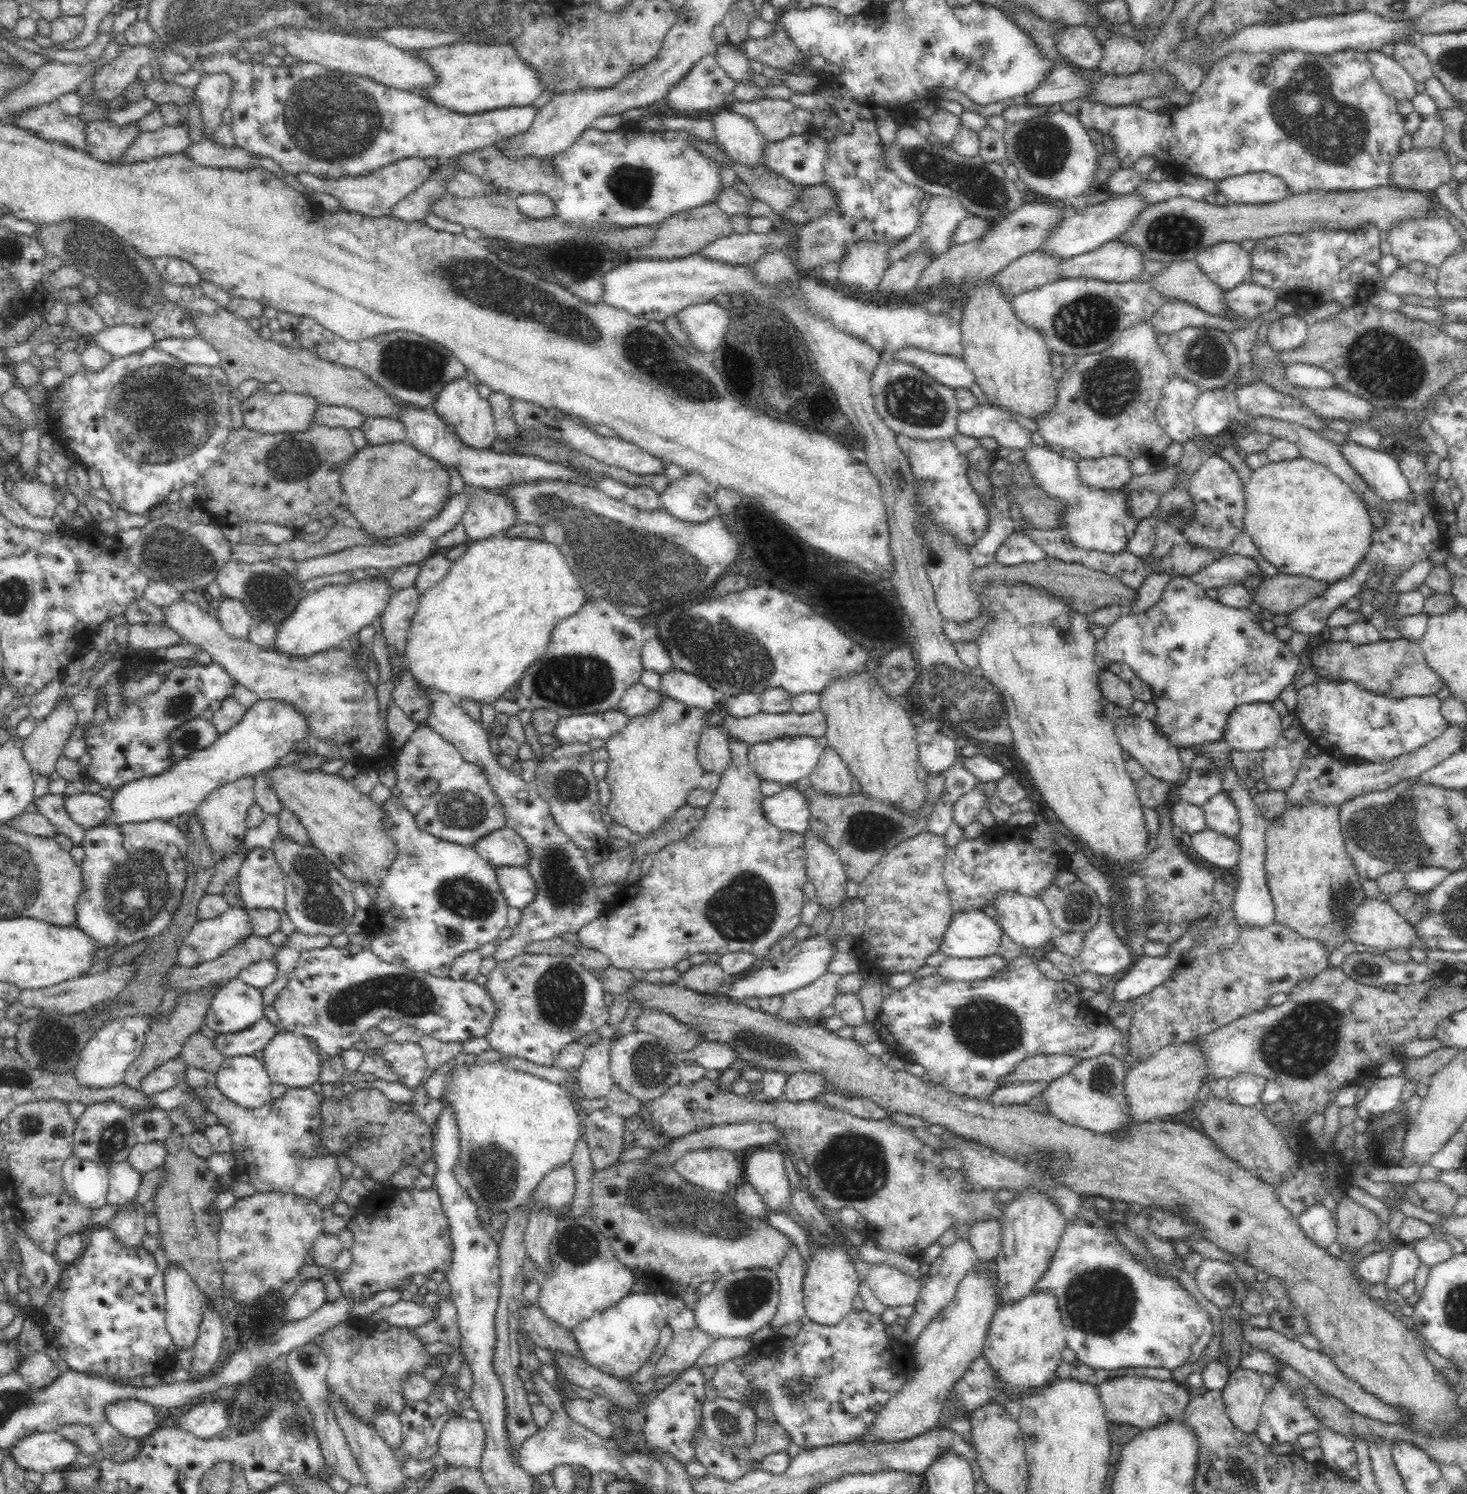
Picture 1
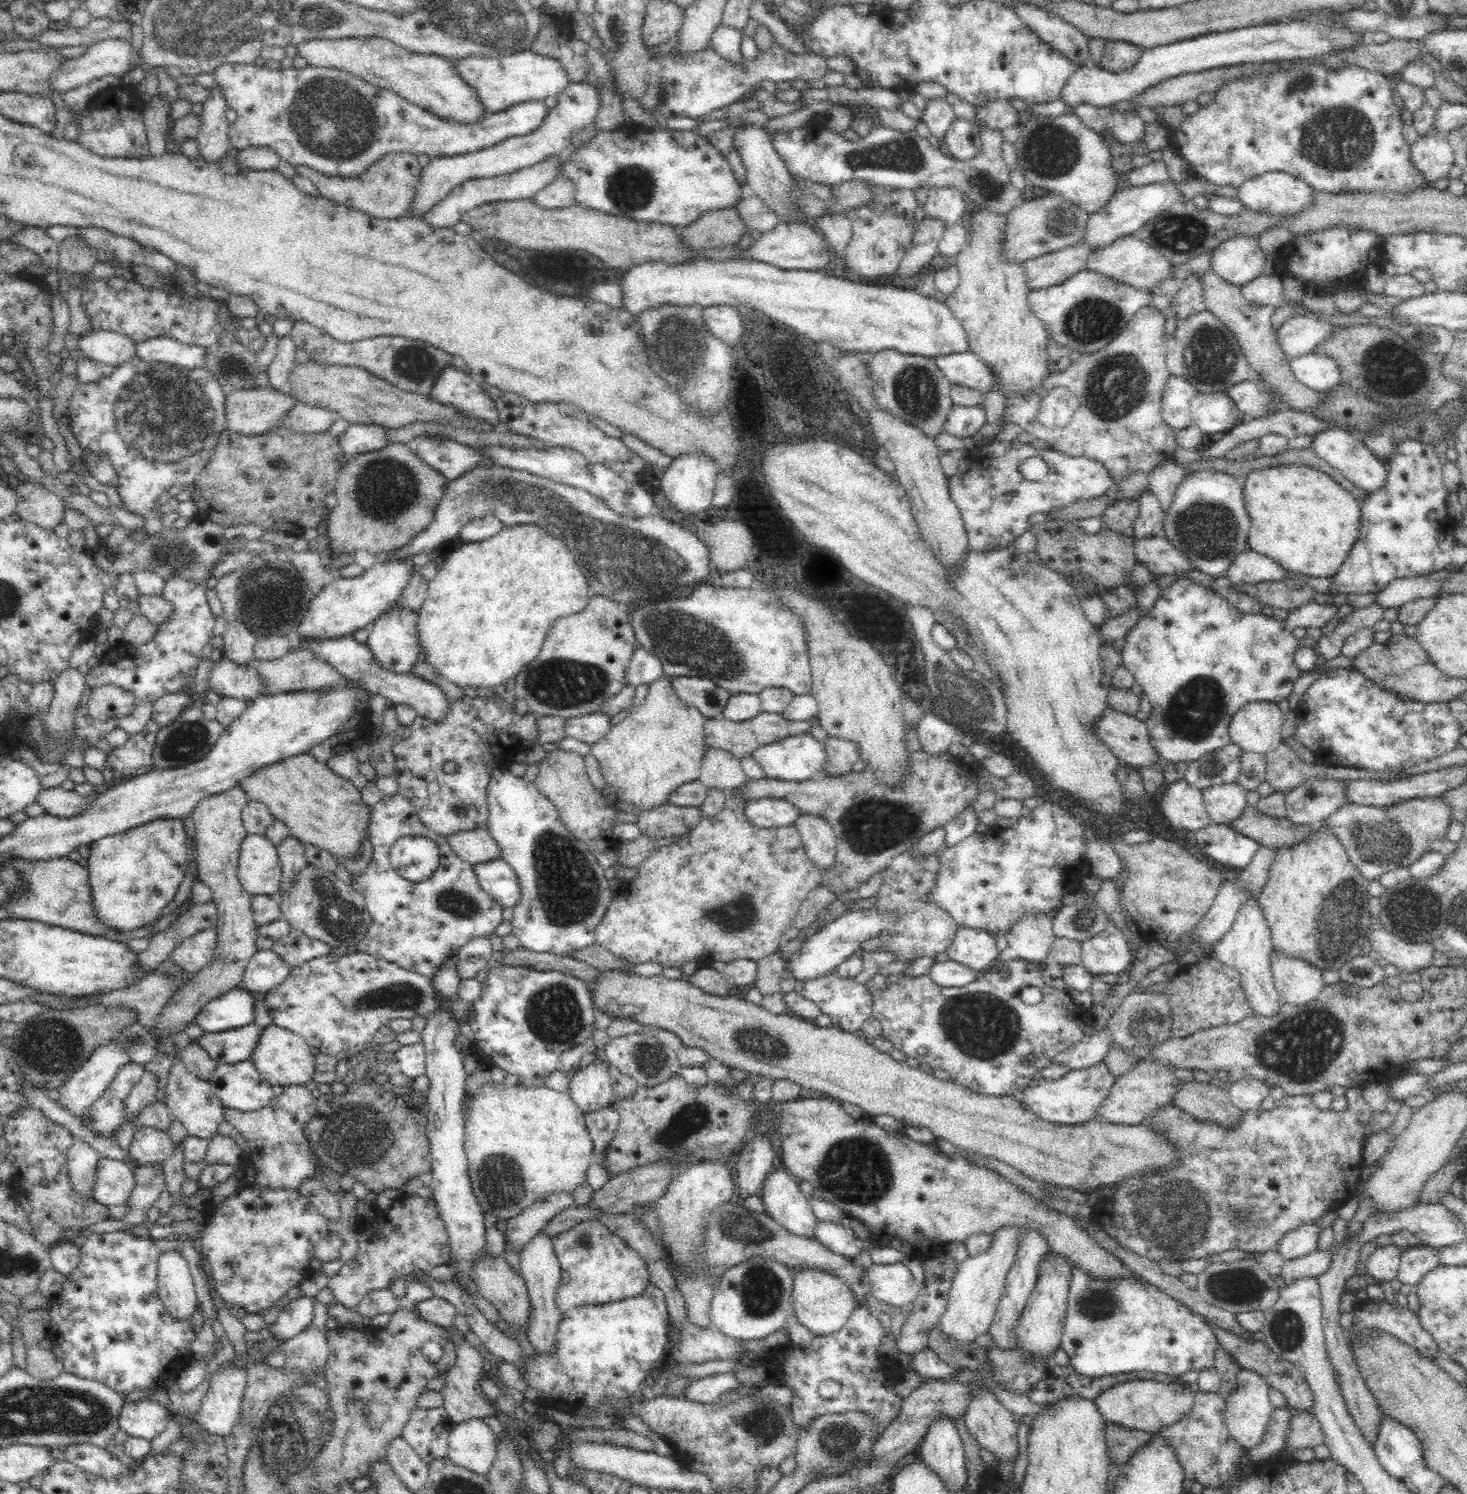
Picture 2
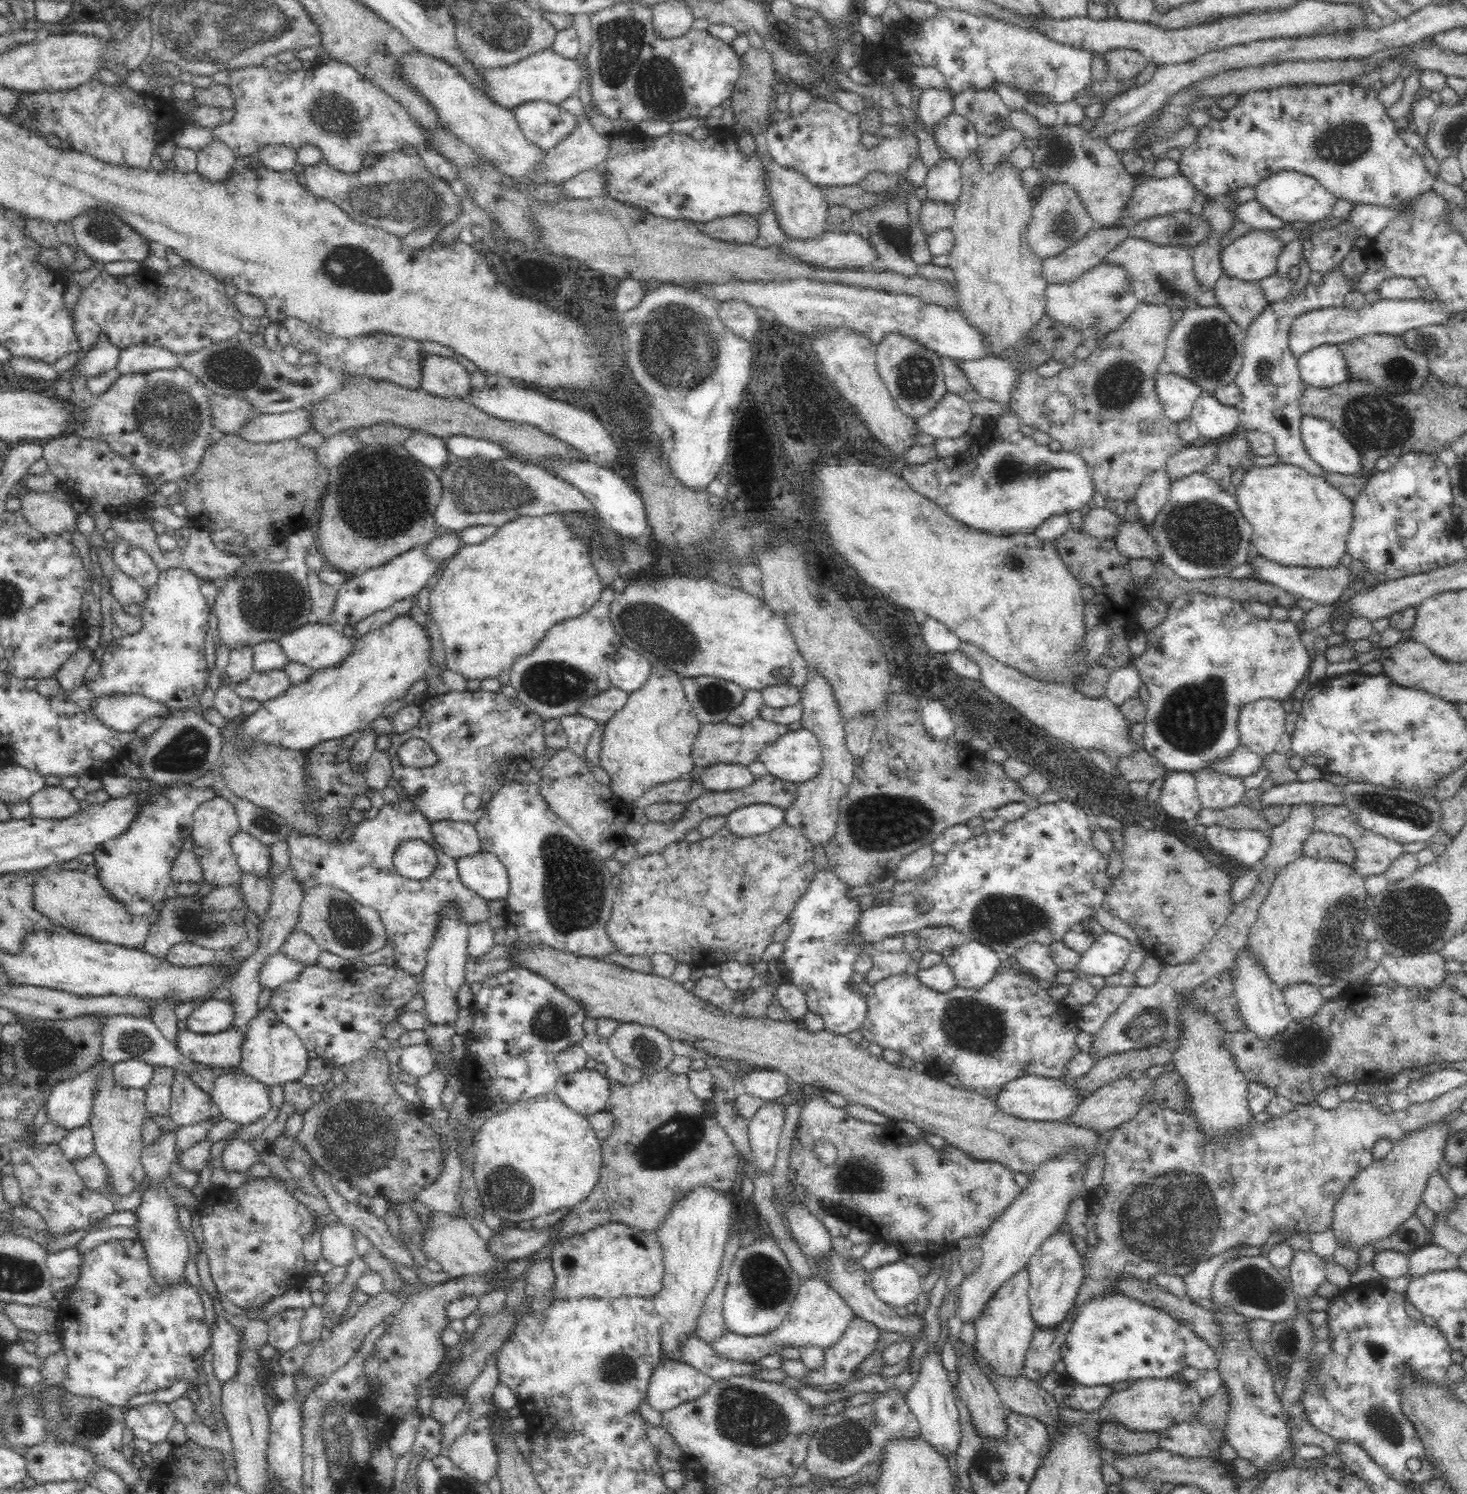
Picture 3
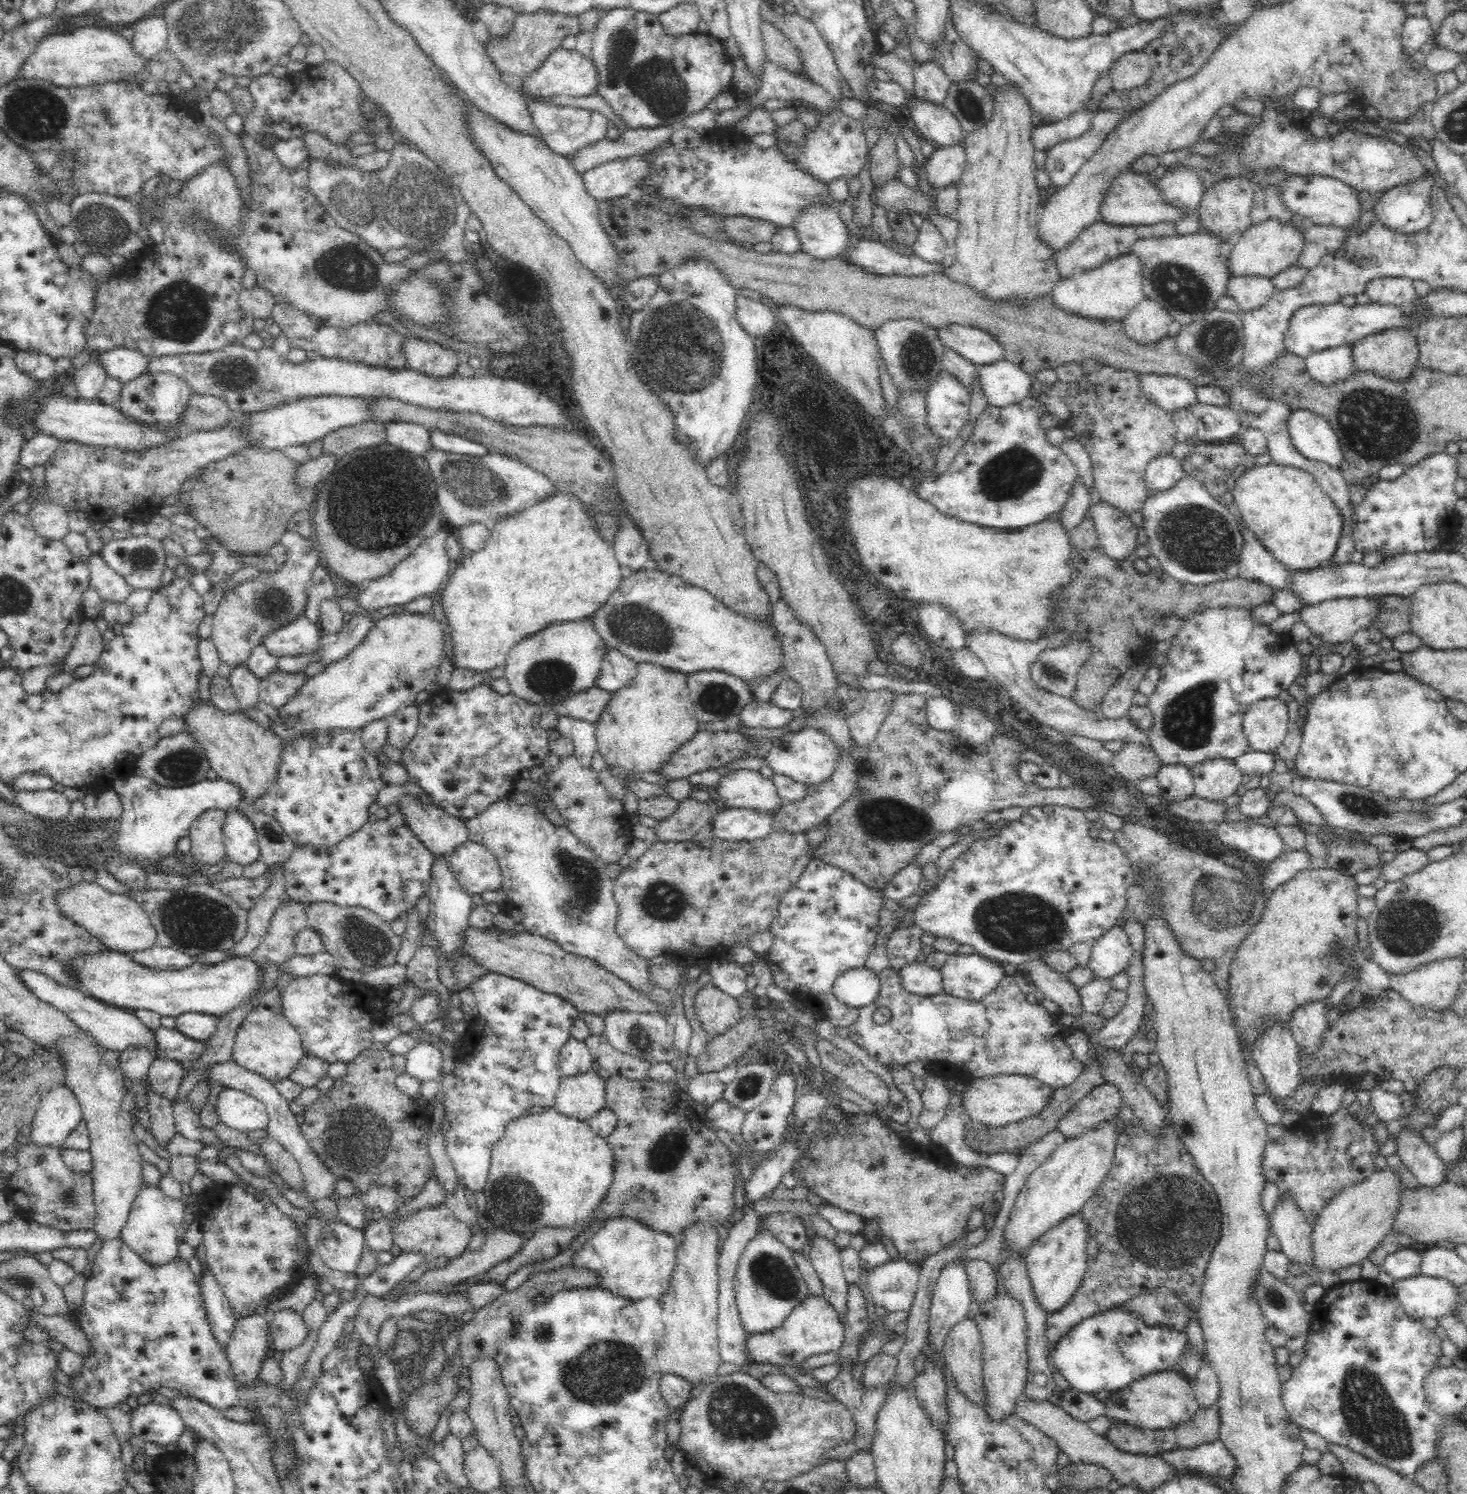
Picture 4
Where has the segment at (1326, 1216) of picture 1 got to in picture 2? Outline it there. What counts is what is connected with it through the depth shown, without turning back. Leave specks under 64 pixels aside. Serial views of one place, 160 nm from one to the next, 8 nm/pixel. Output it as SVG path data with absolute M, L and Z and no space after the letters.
M1304 1223L1296 1230L1287 1232L1282 1240L1275 1245L1276 1253L1284 1260L1292 1260L1317 1250L1320 1234L1319 1223Z

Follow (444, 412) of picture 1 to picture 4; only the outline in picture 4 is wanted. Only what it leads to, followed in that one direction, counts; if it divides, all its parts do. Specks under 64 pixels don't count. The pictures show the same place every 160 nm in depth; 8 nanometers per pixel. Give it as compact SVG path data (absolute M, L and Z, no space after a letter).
M416 336L405 338L402 353L406 357L406 367L434 378L444 378L456 373L458 355L456 351L429 342Z

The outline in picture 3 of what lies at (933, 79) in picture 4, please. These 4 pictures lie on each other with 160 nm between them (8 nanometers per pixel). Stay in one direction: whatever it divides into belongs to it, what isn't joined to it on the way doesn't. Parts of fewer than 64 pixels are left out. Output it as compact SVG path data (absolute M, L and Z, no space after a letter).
M948 88L923 89L919 99L918 113L922 124L931 131L946 116L953 112L953 96Z

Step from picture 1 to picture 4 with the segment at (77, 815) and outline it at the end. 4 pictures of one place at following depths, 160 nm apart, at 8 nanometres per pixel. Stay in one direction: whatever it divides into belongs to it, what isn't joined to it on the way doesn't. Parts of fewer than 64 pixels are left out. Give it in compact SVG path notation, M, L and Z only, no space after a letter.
M14 790L14 803L40 819L64 821L70 817L70 801L56 790Z

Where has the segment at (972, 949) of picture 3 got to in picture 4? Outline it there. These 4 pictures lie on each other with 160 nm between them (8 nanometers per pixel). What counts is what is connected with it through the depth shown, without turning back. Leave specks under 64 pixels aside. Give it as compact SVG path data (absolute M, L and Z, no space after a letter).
M978 953L950 955L940 968L942 993L978 1002L994 993L1005 976L1000 963Z

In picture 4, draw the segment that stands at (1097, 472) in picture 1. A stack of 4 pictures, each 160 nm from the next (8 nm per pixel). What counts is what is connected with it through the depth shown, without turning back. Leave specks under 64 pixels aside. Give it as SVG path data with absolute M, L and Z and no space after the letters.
M1030 396L1004 407L988 404L948 469L939 478L932 478L928 472L915 488L915 493L946 516L1001 531L1019 531L1063 510L1078 474L1068 455L1048 441L1047 430L1040 424L1045 415L1043 404Z

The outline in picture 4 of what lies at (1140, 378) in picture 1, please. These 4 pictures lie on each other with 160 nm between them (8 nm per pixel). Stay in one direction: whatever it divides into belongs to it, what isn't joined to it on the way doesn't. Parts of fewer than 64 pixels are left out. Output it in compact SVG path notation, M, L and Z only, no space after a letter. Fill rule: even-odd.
M1144 297L1132 310L1121 320L1123 331L1138 344L1151 344L1168 337L1168 326L1173 318L1167 309L1151 298ZM1101 365L1098 372L1085 374L1077 382L1056 381L1041 393L1032 388L1029 396L1043 404L1046 414L1054 414L1056 418L1060 418L1057 423L1059 428L1072 428L1075 432L1073 436L1084 442L1091 458L1093 482L1100 492L1101 500L1128 513L1141 510L1149 494L1145 483L1145 468L1148 462L1164 452L1170 454L1172 446L1178 440L1172 414L1143 395L1138 373Z

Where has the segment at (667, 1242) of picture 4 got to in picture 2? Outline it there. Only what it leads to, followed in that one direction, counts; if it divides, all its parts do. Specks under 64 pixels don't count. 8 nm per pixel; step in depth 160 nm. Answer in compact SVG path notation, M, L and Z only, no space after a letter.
M596 1218L580 1221L570 1230L557 1234L552 1241L554 1254L562 1269L556 1289L556 1305L561 1312L584 1304L604 1305L642 1296L650 1284L645 1260Z

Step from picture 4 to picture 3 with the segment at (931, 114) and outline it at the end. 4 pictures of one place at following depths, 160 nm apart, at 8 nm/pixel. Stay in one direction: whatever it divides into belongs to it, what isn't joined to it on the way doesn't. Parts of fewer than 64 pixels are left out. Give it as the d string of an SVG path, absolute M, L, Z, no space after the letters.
M956 112L938 122L931 133L935 143L945 156L966 158L979 148L981 137L977 134L972 122Z

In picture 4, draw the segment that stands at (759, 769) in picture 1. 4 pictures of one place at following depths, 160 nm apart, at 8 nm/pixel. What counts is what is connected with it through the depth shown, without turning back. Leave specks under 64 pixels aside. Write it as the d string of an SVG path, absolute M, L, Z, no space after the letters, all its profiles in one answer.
M810 727L782 735L765 756L765 762L773 772L789 776L796 782L807 784L808 787L830 779L840 759L841 750L831 736L819 728Z

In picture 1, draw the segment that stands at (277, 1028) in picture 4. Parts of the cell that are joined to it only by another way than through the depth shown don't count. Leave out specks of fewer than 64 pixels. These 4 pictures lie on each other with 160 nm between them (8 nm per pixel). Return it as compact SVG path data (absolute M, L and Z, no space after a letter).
M282 1029L278 1030L267 1048L264 1048L259 1055L272 1084L282 1084L287 1088L307 1088L319 1082L321 1061L318 1056L319 1053L310 1039Z

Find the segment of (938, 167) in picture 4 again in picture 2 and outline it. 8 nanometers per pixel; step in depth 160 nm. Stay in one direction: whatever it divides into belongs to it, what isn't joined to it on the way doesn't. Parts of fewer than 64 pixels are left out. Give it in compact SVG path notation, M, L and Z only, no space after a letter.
M930 186L928 200L923 206L930 216L941 220L947 227L961 221L969 209L966 197L951 186Z

